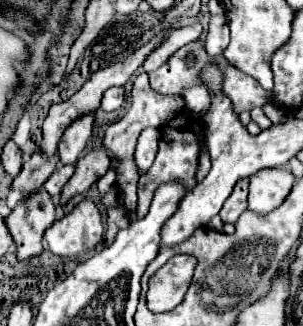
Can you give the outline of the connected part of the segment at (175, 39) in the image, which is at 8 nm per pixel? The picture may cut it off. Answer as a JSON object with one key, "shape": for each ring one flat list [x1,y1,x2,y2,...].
{"shape":[[191,23,191,25,185,25,185,27,175,29,173,33,169,33,165,37,165,43,161,43,161,47,157,47,157,51,153,51,153,55,149,55,149,59,143,63,143,69,147,73,155,71,161,63,165,63,165,59,169,59,169,55,173,51,177,51,179,47,183,47,183,45,199,39,201,33,203,33,201,23]]}

